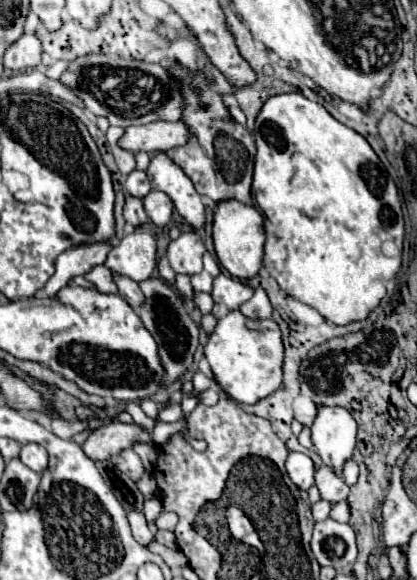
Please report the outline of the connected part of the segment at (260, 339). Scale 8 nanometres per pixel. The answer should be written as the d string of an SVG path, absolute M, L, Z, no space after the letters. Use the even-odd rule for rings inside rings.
M229 310L223 318L219 318L205 344L205 356L219 386L243 404L255 404L275 392L281 386L283 366L283 340L279 324L275 320L265 320L261 322L263 328L249 328L249 322L251 320L239 310Z

